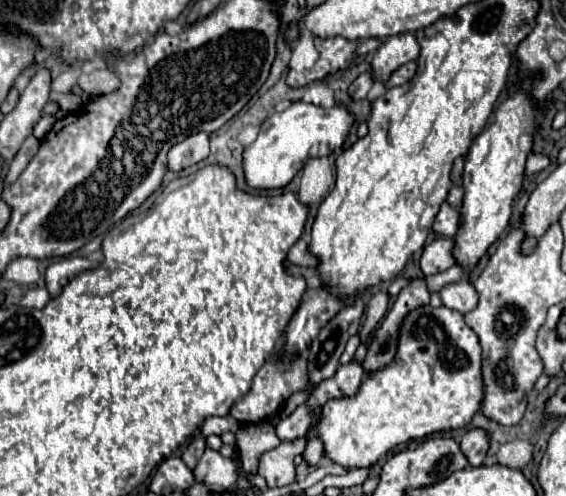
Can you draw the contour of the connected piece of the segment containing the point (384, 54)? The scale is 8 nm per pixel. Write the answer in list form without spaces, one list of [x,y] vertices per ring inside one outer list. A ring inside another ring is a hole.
[[[396,34],[382,42],[372,58],[372,76],[374,80],[386,82],[394,70],[416,60],[420,46],[412,34]]]

